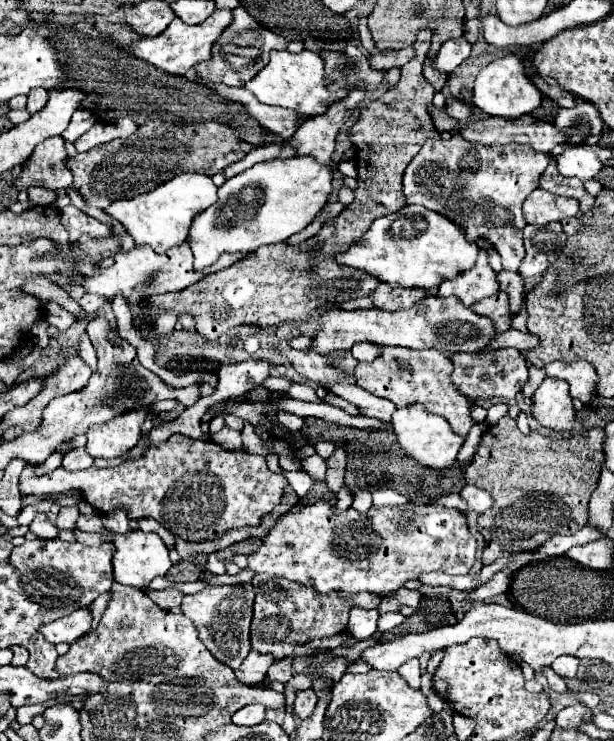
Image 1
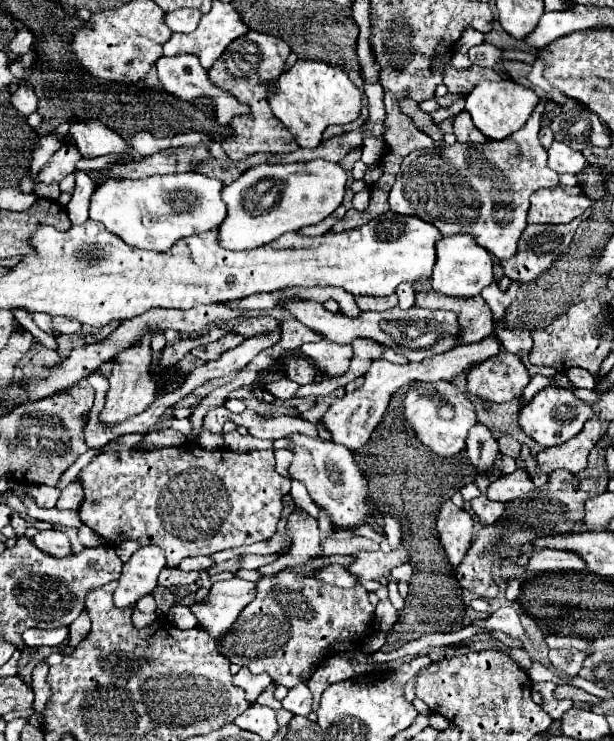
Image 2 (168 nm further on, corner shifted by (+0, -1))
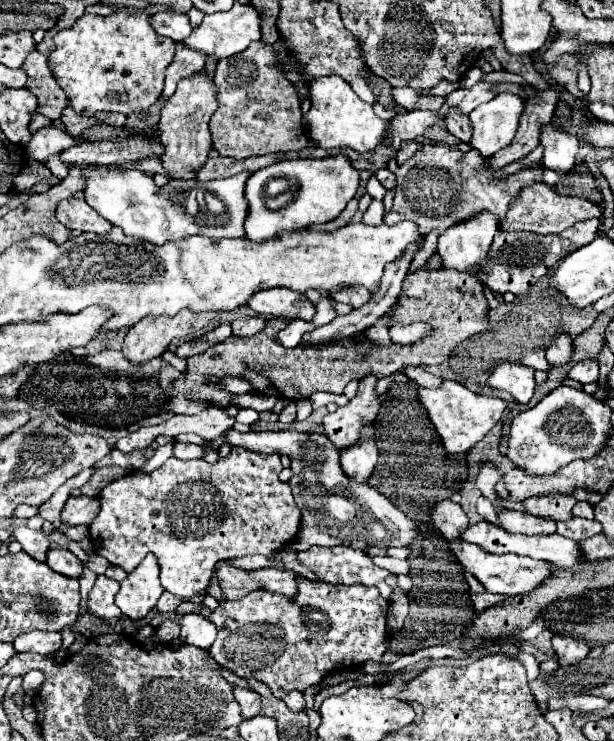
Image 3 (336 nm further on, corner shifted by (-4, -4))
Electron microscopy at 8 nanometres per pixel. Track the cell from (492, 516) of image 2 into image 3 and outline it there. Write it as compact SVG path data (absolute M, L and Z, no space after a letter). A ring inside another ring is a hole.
M498 510L498 522L500 528L506 532L520 532L520 534L554 534L556 522L544 520L538 516L532 516L528 512L516 512L516 510Z

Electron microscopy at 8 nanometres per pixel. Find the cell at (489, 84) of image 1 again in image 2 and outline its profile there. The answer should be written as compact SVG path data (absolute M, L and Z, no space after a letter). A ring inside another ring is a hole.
M510 79L502 81L482 81L474 87L470 95L466 95L466 111L472 115L474 125L492 141L502 141L518 131L530 117L538 103L538 95L532 89L526 89Z

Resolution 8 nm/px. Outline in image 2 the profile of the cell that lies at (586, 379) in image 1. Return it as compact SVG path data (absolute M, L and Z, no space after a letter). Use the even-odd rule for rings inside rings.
M572 367L566 371L566 377L576 385L576 387L582 387L582 389L594 389L596 385L596 379L586 371L586 369L580 369L580 367Z

